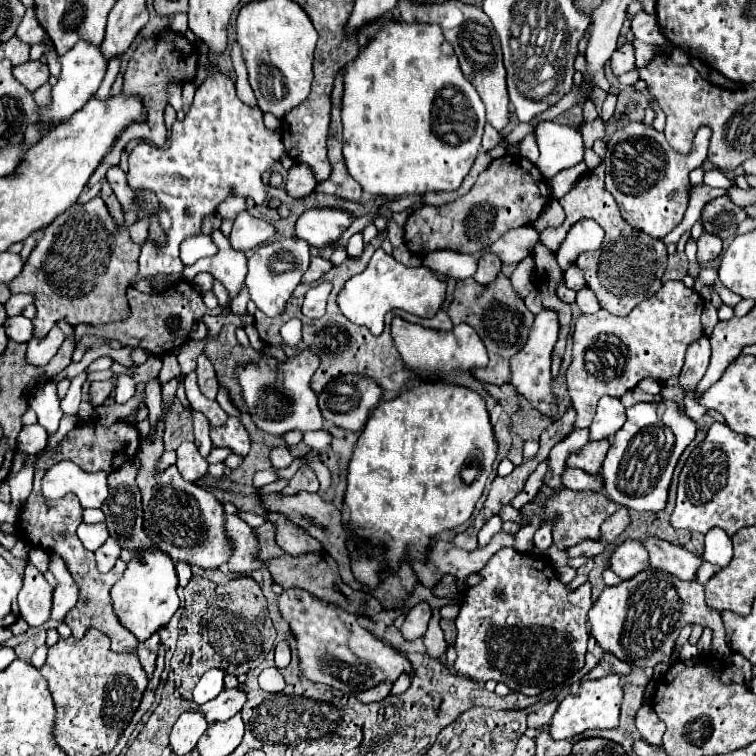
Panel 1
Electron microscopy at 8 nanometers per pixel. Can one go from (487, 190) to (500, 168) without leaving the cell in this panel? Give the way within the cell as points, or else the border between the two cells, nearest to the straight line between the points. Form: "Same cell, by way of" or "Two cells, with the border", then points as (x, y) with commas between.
Same cell, by way of (498, 180)

